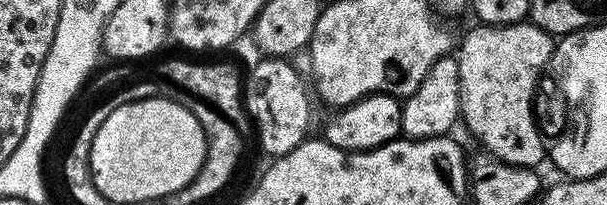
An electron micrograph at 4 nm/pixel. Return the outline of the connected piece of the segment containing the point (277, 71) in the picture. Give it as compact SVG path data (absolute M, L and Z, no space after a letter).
M262 58L244 76L244 107L253 127L258 128L258 140L270 158L288 154L307 139L310 128L310 96L308 84L286 58Z

